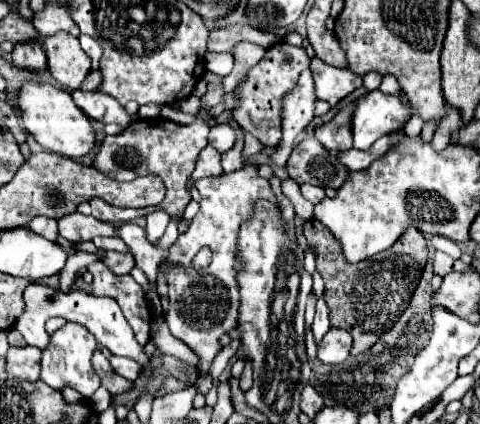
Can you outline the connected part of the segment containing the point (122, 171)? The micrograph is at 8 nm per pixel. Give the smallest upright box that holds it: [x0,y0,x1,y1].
[92,106,213,216]

